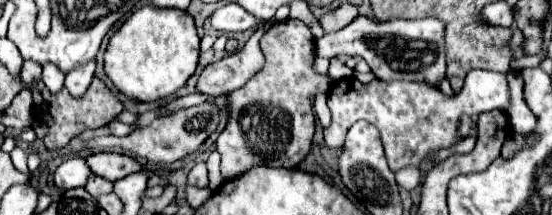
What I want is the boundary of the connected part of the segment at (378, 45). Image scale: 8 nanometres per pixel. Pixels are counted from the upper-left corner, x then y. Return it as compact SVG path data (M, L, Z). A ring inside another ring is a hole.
M356 17L348 27L328 33L316 41L318 57L342 57L358 55L362 57L380 81L416 81L438 89L440 81L446 77L446 47L444 47L444 23L436 17L424 19L392 19L386 23L376 23L368 17Z

